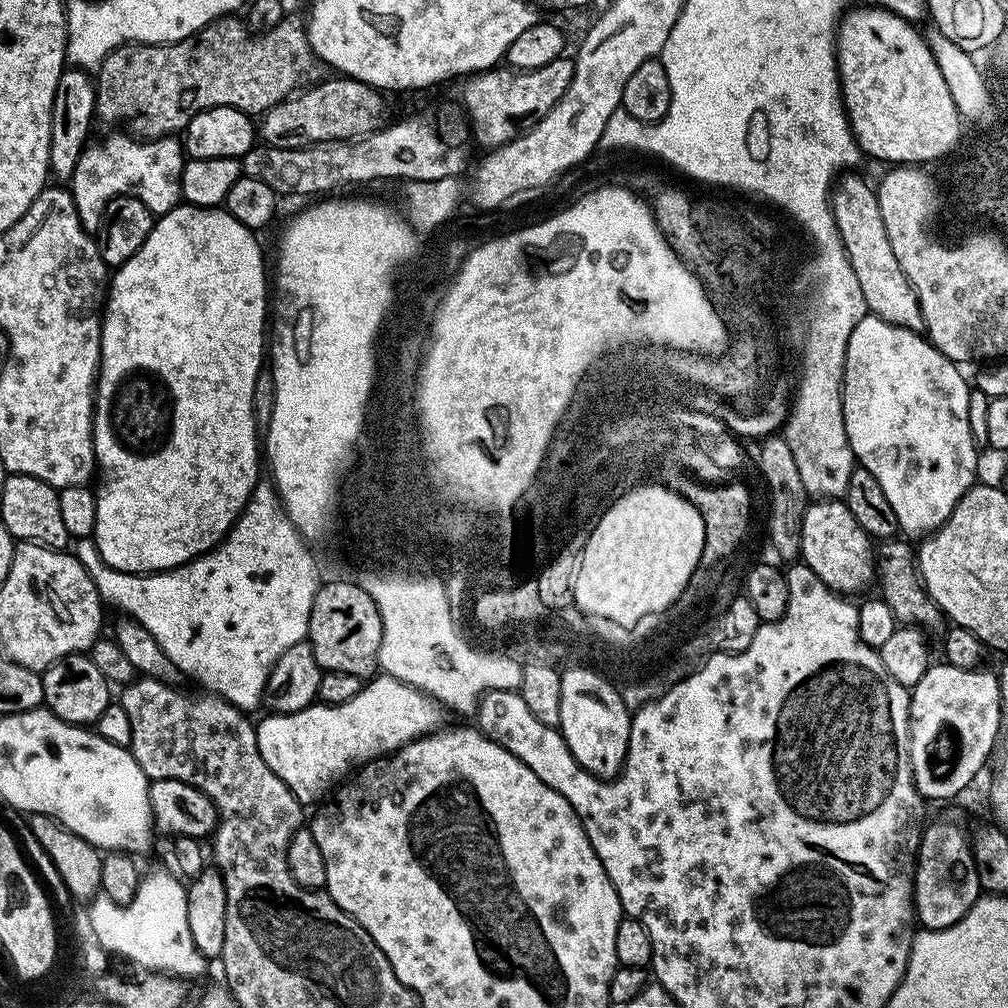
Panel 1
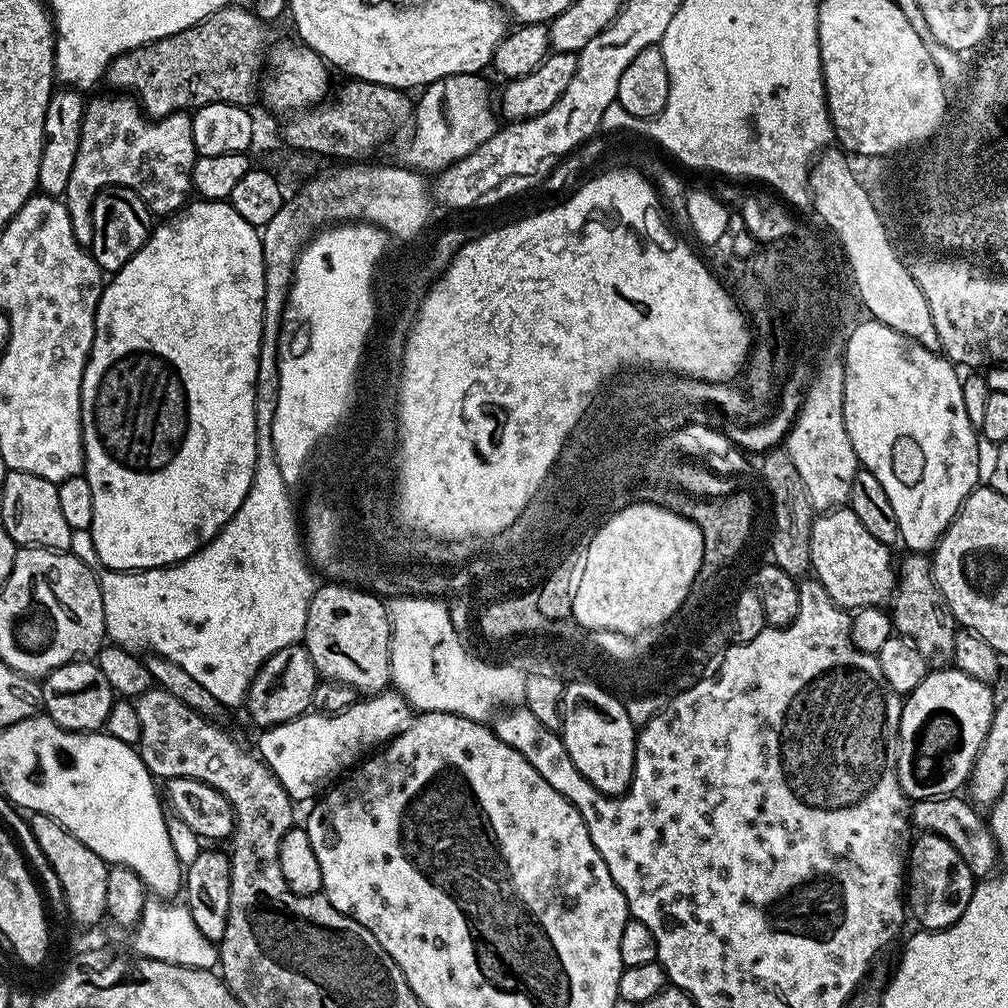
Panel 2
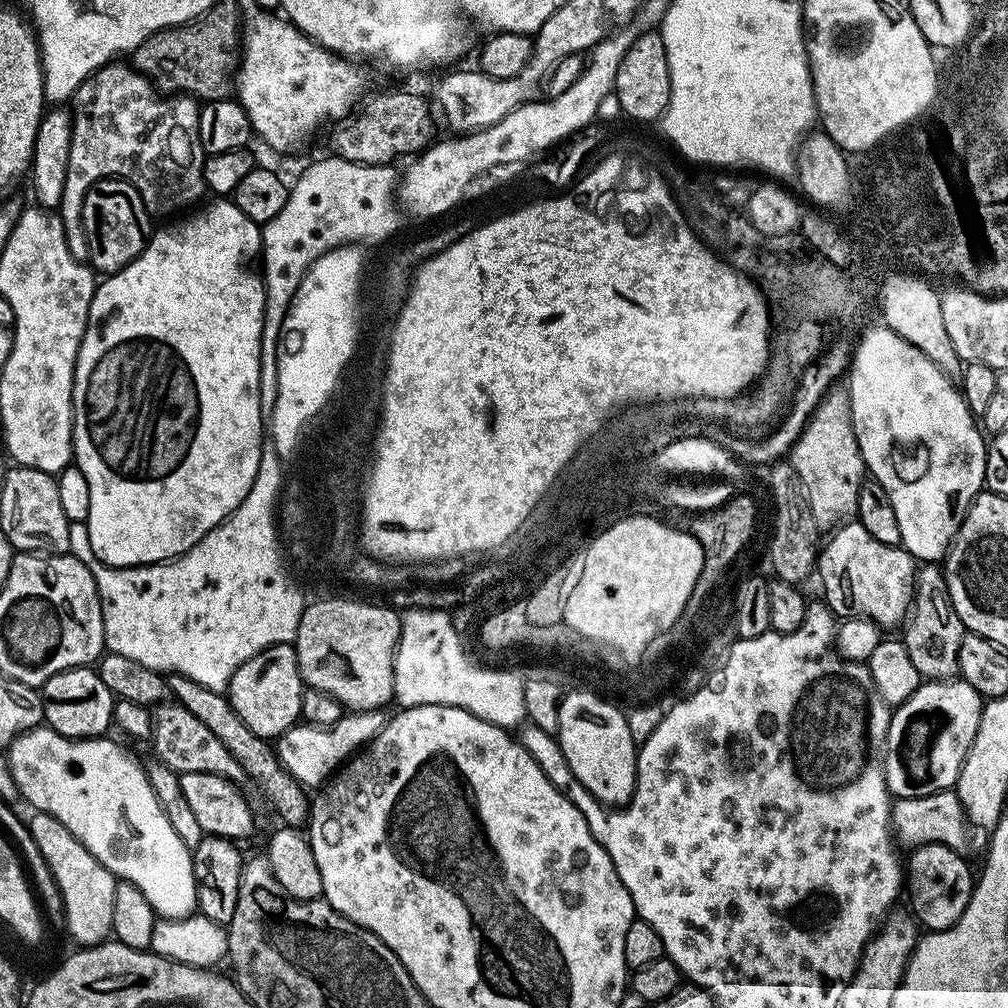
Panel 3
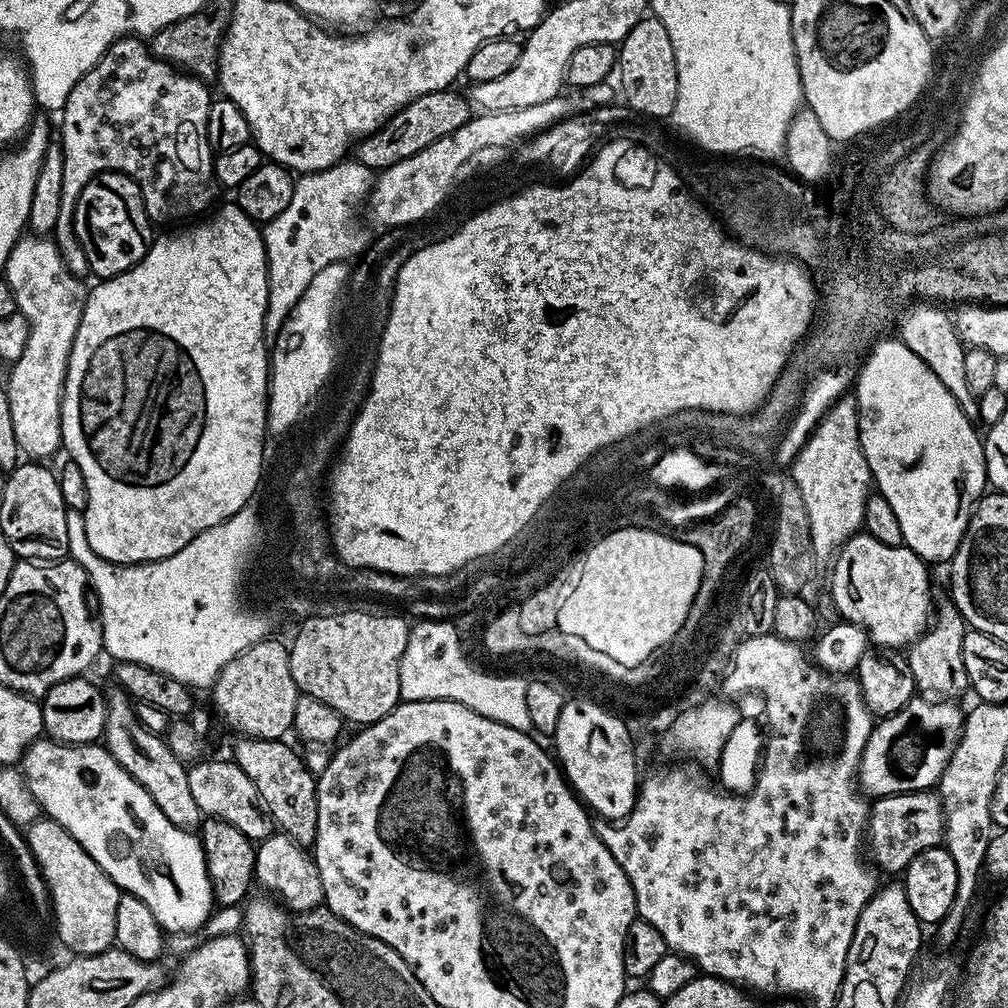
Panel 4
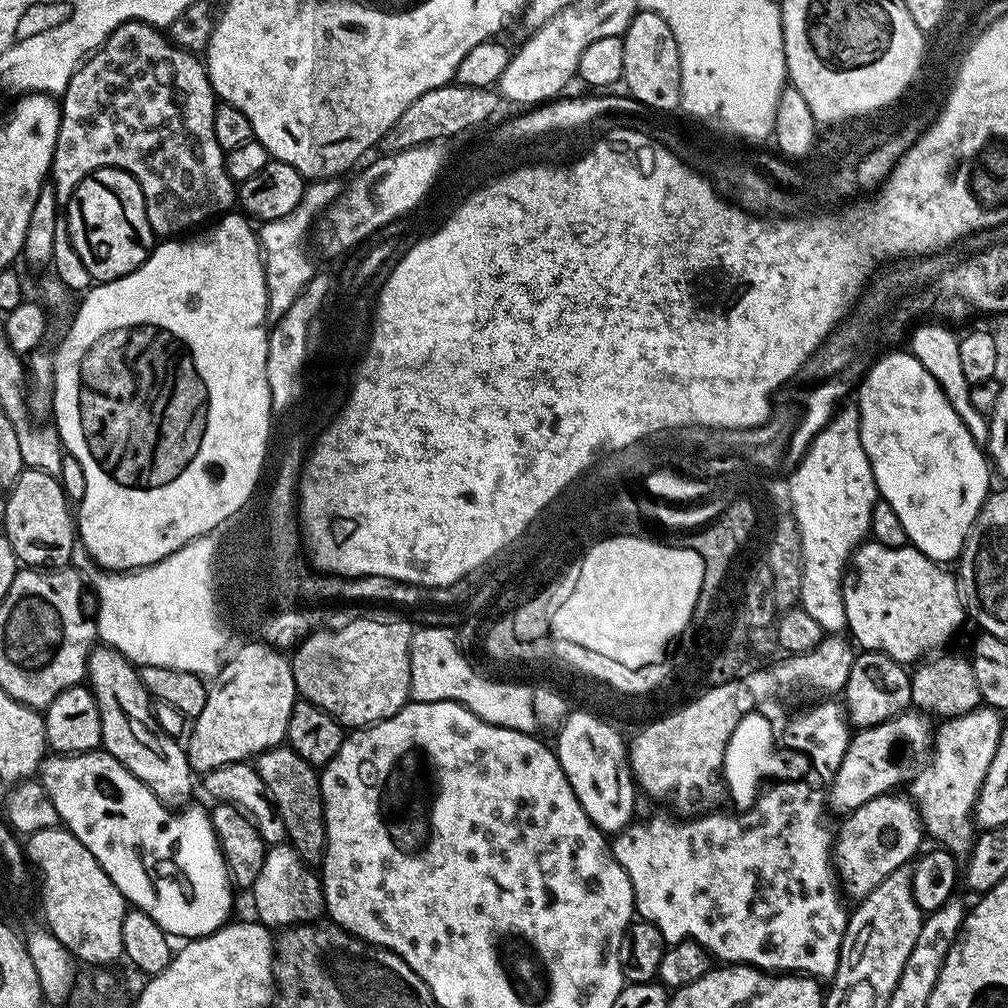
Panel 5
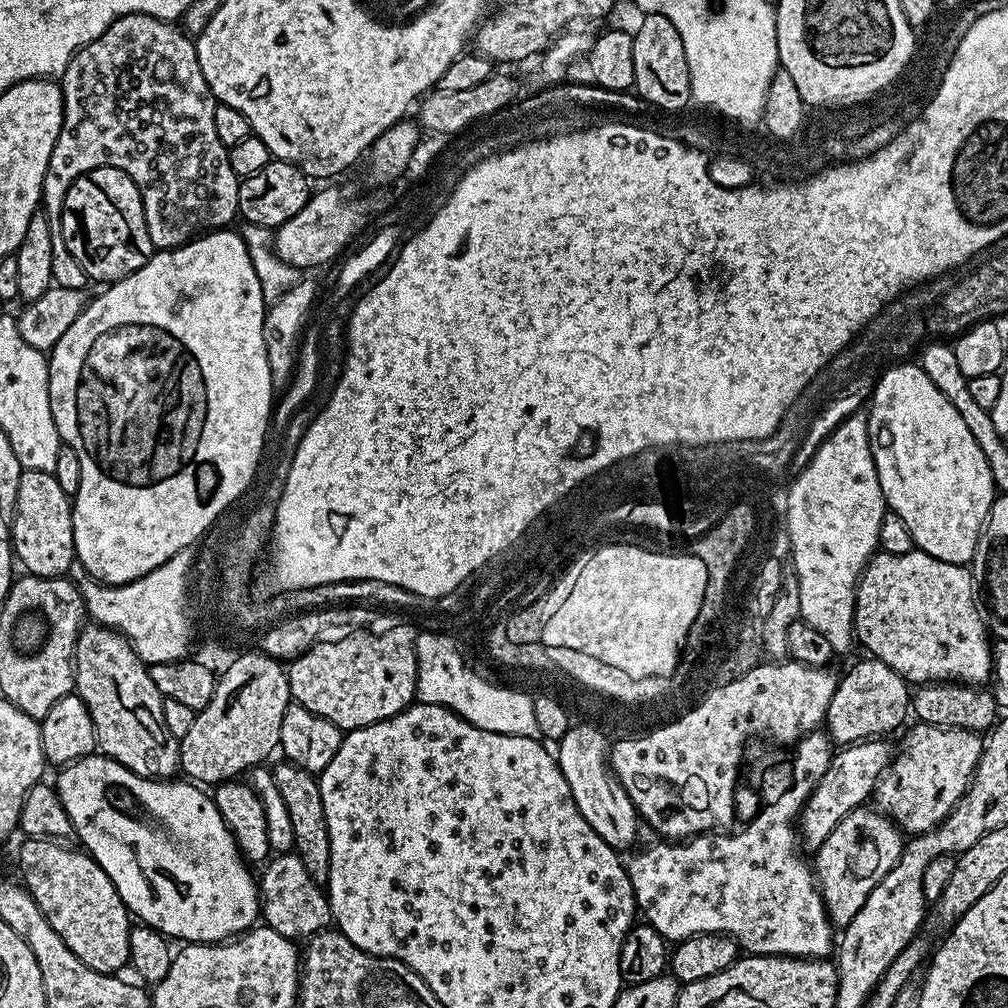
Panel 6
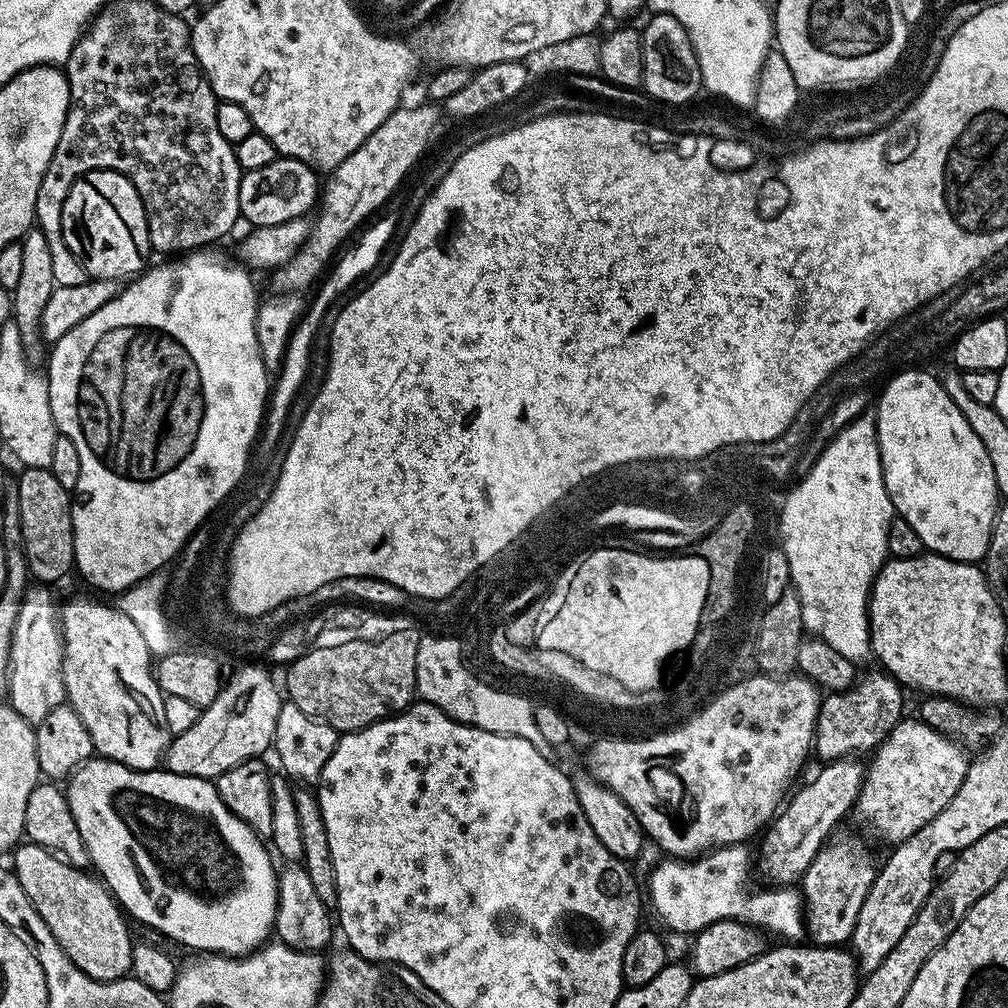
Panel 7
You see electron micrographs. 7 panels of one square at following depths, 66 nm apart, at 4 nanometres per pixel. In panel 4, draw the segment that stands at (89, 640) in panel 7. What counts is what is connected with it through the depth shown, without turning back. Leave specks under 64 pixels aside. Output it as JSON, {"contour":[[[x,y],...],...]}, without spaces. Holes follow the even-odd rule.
{"contour":[[[109,691],[106,699],[108,713],[104,723],[103,739],[112,757],[148,791],[158,810],[162,810],[162,814],[166,814],[166,818],[170,818],[174,826],[189,830],[199,829],[202,814],[198,810],[198,802],[194,802],[194,797],[190,794],[188,768],[185,761],[179,760],[172,753],[164,736],[156,736],[142,726],[127,692]]]}

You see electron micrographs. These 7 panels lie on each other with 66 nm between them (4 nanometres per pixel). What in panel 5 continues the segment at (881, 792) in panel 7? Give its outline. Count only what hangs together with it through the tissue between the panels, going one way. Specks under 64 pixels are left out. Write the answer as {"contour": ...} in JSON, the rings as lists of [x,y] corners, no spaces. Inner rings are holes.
{"contour":[[[981,706],[975,709],[975,711],[970,714],[964,714],[962,716],[954,716],[943,721],[944,724],[935,731],[934,734],[934,747],[932,749],[931,757],[927,764],[925,764],[924,769],[912,779],[912,783],[910,785],[910,799],[913,804],[915,804],[917,810],[920,811],[920,823],[923,824],[925,833],[929,837],[932,836],[937,840],[937,845],[943,846],[947,851],[951,852],[953,856],[957,858],[964,858],[971,853],[971,850],[974,845],[974,831],[972,832],[972,828],[974,829],[974,820],[973,816],[976,811],[976,800],[980,797],[980,791],[982,790],[982,784],[984,779],[986,778],[986,774],[990,770],[990,764],[994,762],[994,754],[998,750],[998,742],[1000,741],[1000,729],[1002,727],[1002,721],[1000,721],[1001,713],[997,711],[997,709],[990,708],[987,706]]]}

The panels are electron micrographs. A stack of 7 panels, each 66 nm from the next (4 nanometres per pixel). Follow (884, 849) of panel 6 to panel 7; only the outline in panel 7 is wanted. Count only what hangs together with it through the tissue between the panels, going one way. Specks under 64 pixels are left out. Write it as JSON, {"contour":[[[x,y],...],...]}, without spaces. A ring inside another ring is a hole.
{"contour":[[[837,831],[822,845],[802,881],[806,936],[813,945],[835,948],[851,941],[858,914],[862,914],[862,902],[866,902],[866,894],[870,894],[877,871],[875,854],[848,832]]]}

